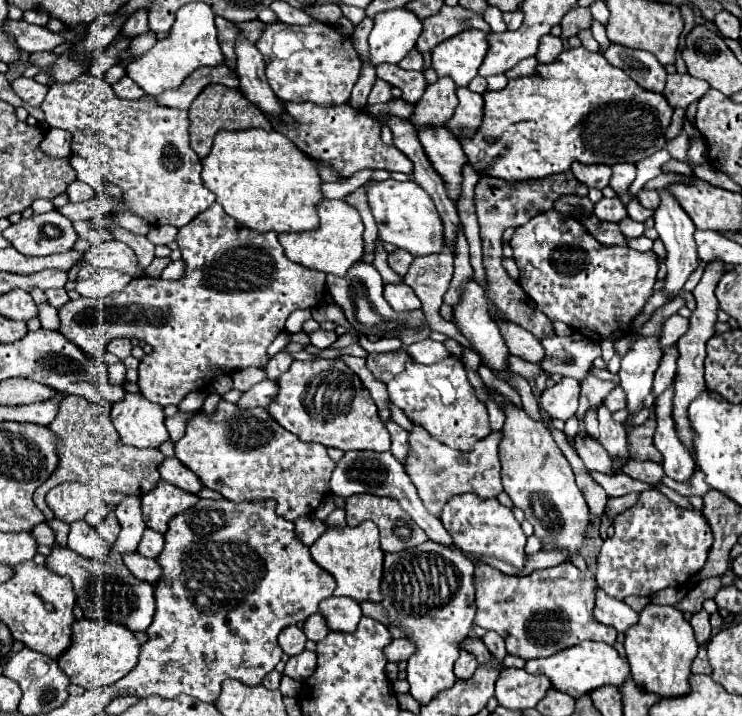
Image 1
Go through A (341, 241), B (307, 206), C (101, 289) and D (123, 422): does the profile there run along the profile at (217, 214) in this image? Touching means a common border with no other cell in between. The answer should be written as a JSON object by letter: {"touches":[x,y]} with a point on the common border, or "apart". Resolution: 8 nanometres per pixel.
{"A":{"touches":[295,261]},"B":{"touches":[243,223]},"C":{"touches":[107,296]},"D":{"touches":[151,401]}}

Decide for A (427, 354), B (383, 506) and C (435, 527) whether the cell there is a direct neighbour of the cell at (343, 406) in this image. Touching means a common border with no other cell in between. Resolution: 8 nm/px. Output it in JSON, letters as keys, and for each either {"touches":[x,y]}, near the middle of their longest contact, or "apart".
{"A":"apart","B":"apart","C":{"touches":[367,449]}}

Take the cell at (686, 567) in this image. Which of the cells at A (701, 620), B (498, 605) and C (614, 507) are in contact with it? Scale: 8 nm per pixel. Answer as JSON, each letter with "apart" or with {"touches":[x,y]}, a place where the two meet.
{"A":"apart","B":{"touches":[596,581]},"C":{"touches":[627,507]}}

